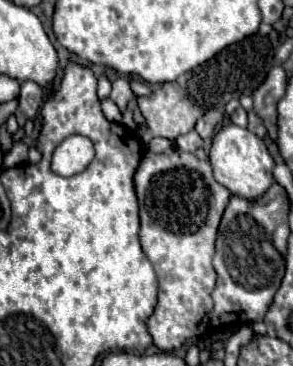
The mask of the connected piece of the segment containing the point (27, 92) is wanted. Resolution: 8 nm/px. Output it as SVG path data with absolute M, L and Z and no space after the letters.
M24 82L22 84L20 104L18 104L18 110L16 110L16 118L18 118L20 126L24 126L26 120L36 118L40 104L42 104L42 98L44 98L44 90L36 82Z

